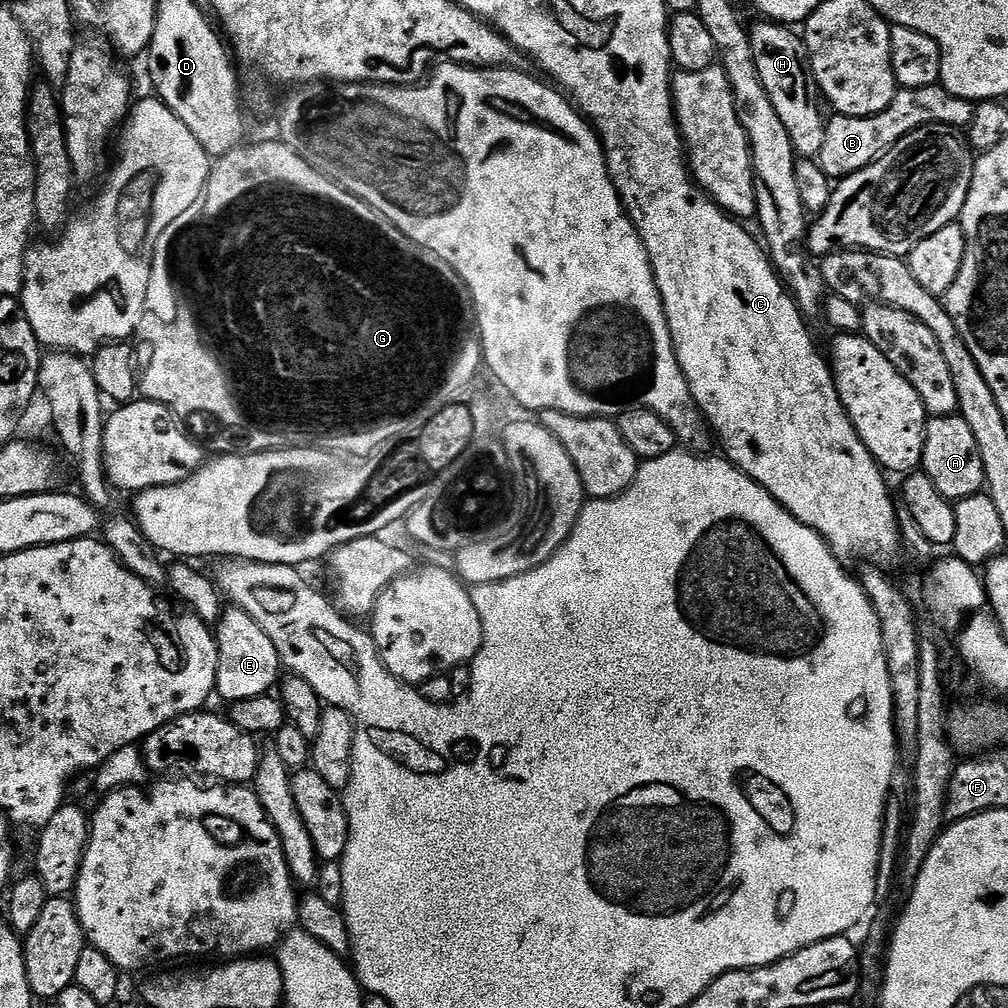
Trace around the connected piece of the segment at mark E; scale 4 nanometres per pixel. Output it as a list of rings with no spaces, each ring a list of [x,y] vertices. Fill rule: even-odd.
[[[235,606],[225,607],[220,621],[214,625],[214,635],[220,659],[216,675],[217,697],[221,696],[225,702],[258,698],[269,695],[277,687],[282,673],[278,650],[274,642],[270,642],[266,630],[262,630],[262,626],[258,626],[258,622],[254,622],[246,610]]]

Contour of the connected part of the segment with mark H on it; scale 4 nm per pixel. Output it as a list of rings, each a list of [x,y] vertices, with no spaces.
[[[760,20],[760,23],[751,25],[748,37],[750,46],[754,50],[754,66],[758,66],[759,78],[762,80],[763,88],[774,106],[775,112],[780,117],[782,124],[786,127],[787,134],[795,146],[796,153],[802,158],[817,157],[822,148],[825,138],[825,119],[822,118],[820,104],[822,105],[819,88],[816,79],[813,78],[812,68],[809,66],[808,52],[805,49],[803,37],[787,25],[780,25],[775,21]]]

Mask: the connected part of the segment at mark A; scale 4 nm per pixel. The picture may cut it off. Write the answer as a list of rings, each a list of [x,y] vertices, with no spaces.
[[[931,417],[924,425],[924,459],[922,470],[938,486],[938,491],[950,501],[961,500],[977,495],[985,487],[982,454],[978,450],[978,441],[974,439],[974,430],[960,417]]]

